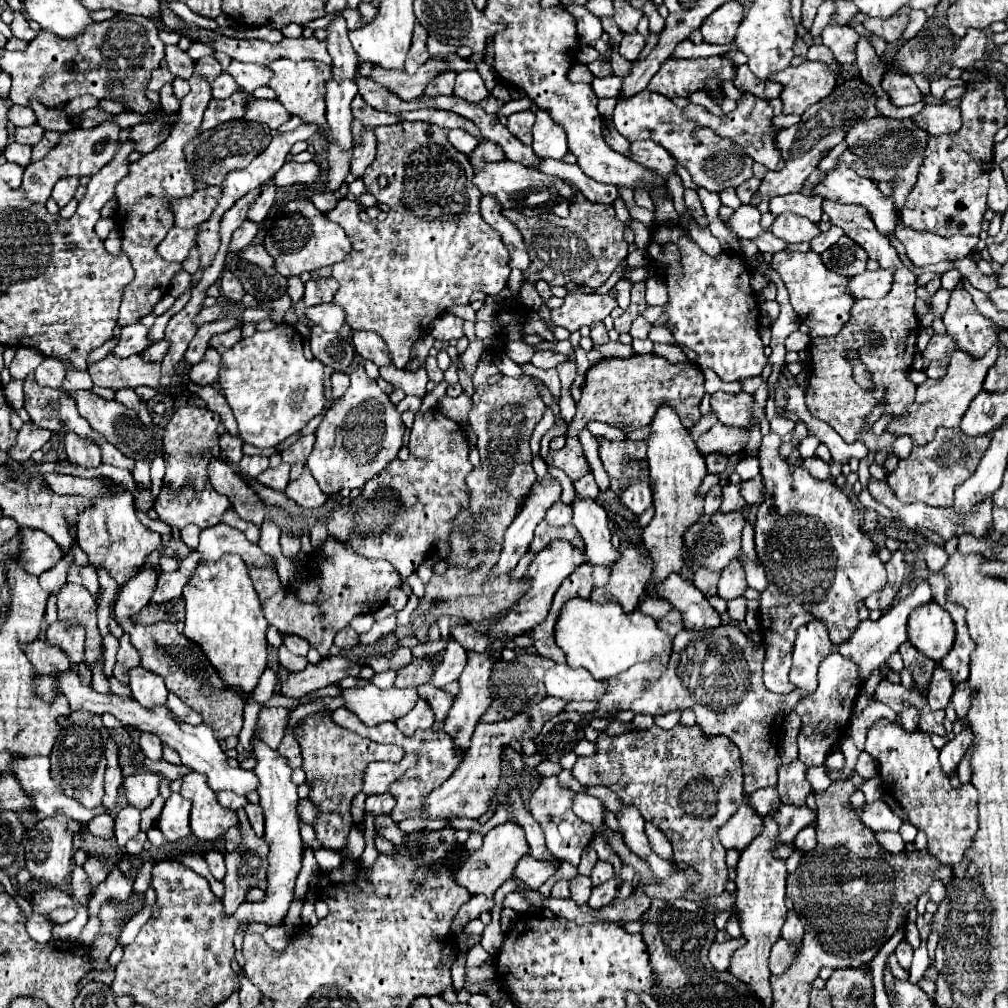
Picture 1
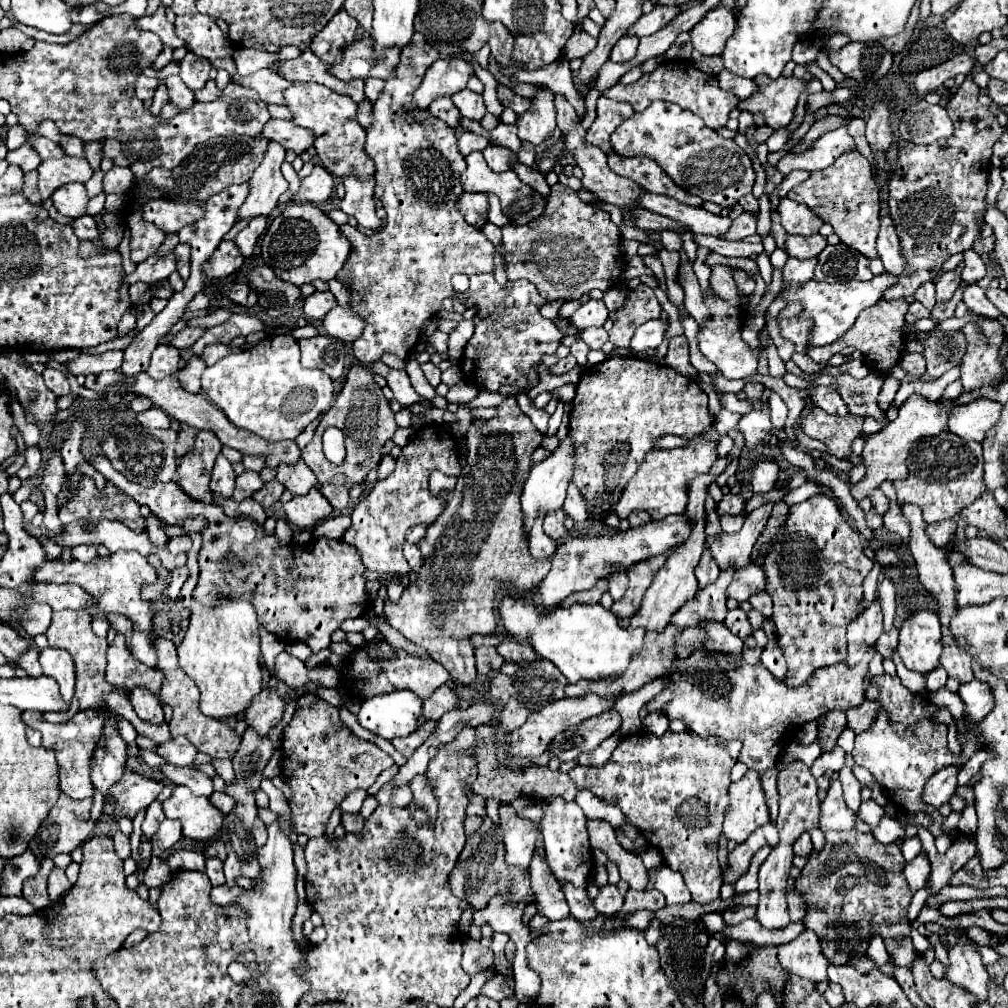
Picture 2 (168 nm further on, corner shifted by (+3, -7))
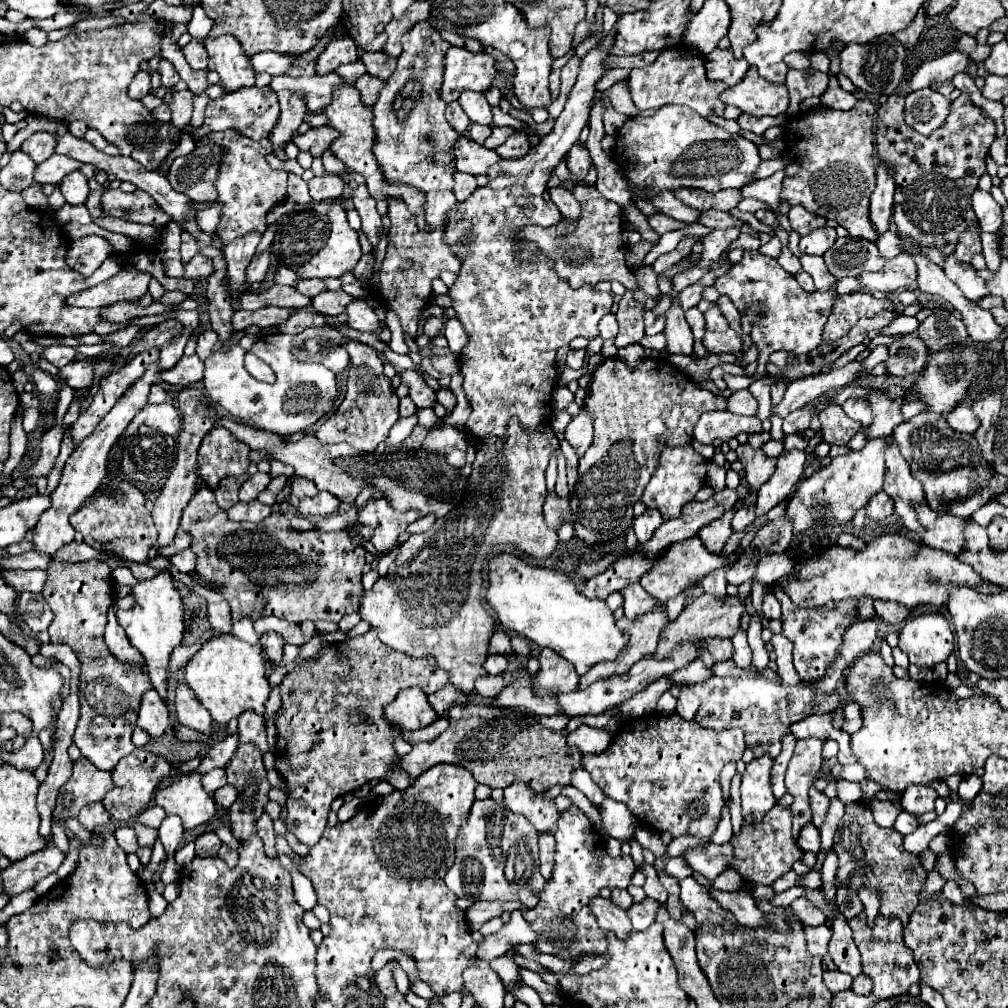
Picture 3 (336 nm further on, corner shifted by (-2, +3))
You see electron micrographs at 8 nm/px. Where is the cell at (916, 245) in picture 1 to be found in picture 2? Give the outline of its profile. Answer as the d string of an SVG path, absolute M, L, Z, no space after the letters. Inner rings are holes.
M967 250L967 252L963 252L963 256L965 256L965 266L961 270L961 278L965 284L977 284L979 280L985 278L987 266L975 250Z

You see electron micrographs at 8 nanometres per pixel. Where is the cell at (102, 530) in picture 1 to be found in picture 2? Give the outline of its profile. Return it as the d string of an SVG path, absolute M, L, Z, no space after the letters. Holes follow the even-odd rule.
M115 552L111 558L95 558L93 562L85 564L79 560L71 562L46 561L43 566L35 568L35 582L53 582L53 584L79 584L85 588L95 600L99 610L107 614L123 614L127 620L133 622L133 636L129 642L131 654L143 662L149 668L157 668L157 654L153 648L153 618L157 610L151 606L151 602L145 602L141 598L141 586L155 582L157 574L155 568L143 558L139 552Z

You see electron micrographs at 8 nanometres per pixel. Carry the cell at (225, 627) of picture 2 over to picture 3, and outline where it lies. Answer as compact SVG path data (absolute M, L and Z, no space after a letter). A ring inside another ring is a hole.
M216 634L206 640L202 648L188 660L184 678L214 722L220 724L230 722L244 710L256 710L258 714L264 714L264 704L272 690L266 678L262 646L246 644L234 634Z

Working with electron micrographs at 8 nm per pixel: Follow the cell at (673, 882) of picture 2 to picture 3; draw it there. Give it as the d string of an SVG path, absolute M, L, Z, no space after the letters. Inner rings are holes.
M688 876L686 880L680 880L680 900L686 908L690 908L696 914L698 922L710 922L710 924L720 924L724 918L734 920L734 916L724 910L714 898L710 898L708 890L696 882L696 878Z

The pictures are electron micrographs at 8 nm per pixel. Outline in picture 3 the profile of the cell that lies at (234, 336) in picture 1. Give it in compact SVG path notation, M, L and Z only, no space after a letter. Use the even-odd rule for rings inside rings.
M208 328L208 330L200 332L196 354L198 354L202 360L206 360L206 358L212 354L212 348L214 348L214 344L216 344L216 342L218 342L218 334L216 334L212 328Z

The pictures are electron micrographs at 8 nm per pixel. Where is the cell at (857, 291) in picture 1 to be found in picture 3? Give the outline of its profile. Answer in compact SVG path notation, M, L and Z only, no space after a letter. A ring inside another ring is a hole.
M960 94L952 102L948 122L930 136L920 136L904 124L902 96L890 96L888 102L878 108L876 122L878 156L892 166L892 176L896 180L896 228L918 244L942 250L944 258L950 256L958 238L968 230L968 224L976 222L970 198L978 188L980 176L986 172L986 156L996 138L994 120L974 106L968 94Z

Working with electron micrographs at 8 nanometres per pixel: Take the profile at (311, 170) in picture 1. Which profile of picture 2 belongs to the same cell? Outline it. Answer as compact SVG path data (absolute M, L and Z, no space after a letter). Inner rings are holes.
M315 164L307 178L301 180L301 188L295 196L295 202L325 202L333 192L333 176L319 164Z

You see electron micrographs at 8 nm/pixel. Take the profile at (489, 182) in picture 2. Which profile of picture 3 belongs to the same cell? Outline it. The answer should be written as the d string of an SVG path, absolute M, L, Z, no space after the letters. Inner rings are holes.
M460 136L454 148L454 154L456 154L456 168L472 176L488 174L488 168L500 162L500 156L494 150L482 144L476 144L474 140L468 140L466 136Z

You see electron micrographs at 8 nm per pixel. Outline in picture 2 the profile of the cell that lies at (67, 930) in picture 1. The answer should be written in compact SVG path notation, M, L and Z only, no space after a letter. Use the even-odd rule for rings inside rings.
M55 866L53 872L49 874L49 898L51 898L51 902L61 900L69 892L69 888L71 888L71 884L65 876L65 870Z

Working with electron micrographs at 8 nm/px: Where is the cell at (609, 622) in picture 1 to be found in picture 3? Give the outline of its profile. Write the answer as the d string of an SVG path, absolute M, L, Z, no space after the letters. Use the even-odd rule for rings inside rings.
M500 554L490 562L486 600L506 630L532 640L540 648L552 648L574 664L578 676L584 676L596 662L614 660L628 644L628 634L616 626L614 612L608 610L604 600L586 598L558 570L532 566L510 554Z

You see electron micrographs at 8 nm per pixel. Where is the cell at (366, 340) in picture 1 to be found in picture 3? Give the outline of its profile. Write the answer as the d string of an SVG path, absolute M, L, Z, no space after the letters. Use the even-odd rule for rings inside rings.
M404 370L400 374L400 380L402 384L406 384L410 388L410 398L416 406L420 408L428 408L428 406L434 406L436 402L436 392L432 388L428 388L428 384L424 382L424 378L416 372L416 370Z

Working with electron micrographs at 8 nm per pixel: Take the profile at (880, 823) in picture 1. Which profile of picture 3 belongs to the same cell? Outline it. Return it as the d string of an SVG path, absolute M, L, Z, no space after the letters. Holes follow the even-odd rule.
M812 788L810 804L812 804L812 824L816 828L820 828L824 824L824 818L826 818L828 806L830 806L830 798L826 794L822 794L822 792L818 792L816 788Z

